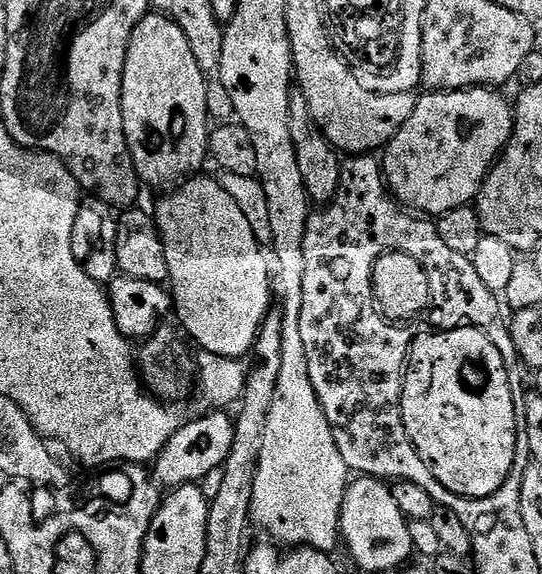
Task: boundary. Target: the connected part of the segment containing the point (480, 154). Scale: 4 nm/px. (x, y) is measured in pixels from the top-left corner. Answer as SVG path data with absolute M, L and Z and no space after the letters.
M493 87L422 92L411 119L383 149L383 172L392 192L406 202L414 201L418 210L429 215L472 202L493 162L509 143L514 116L510 98L508 101Z

